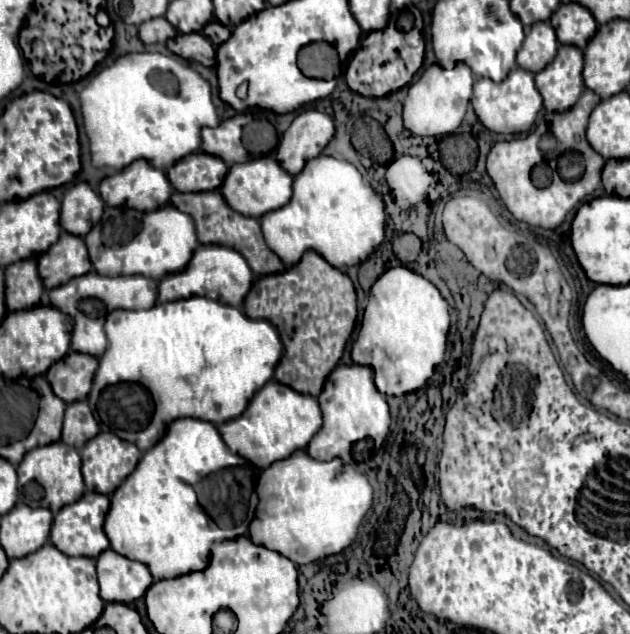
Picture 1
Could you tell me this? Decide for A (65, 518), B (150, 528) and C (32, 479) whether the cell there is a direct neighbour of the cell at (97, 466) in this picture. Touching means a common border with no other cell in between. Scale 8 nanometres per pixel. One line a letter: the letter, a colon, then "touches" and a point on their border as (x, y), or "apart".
A: touches (98, 492)
B: touches (128, 475)
C: touches (81, 470)

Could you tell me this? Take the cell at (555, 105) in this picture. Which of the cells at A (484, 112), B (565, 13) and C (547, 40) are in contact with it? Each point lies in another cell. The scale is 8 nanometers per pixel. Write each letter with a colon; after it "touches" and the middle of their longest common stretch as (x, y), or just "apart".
A: touches (538, 91)
B: touches (571, 45)
C: touches (549, 62)

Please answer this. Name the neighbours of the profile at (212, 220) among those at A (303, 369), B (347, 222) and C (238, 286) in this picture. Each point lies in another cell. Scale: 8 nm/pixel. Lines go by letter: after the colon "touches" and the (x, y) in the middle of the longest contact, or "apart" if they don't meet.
A: touches (270, 274)
B: touches (270, 247)
C: touches (235, 251)

